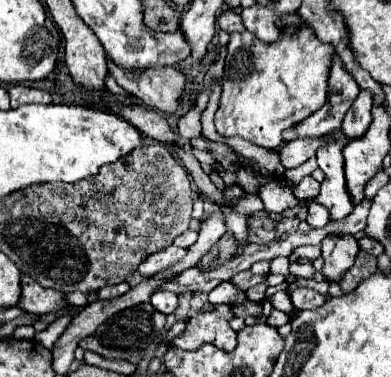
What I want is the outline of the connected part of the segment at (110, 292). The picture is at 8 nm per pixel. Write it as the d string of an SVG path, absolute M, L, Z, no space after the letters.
M122 282L118 285L105 286L97 292L97 298L99 300L107 300L107 298L115 298L115 296L121 296L125 294L130 289L130 286L126 282Z

